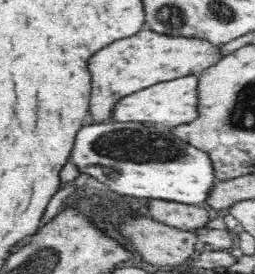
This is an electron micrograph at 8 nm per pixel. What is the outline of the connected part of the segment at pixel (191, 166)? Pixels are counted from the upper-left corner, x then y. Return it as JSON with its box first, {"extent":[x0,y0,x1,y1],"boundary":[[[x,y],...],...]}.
{"extent":[70,122,217,206],"boundary":[[[100,122],[82,126],[75,139],[70,161],[80,170],[80,174],[108,185],[108,189],[118,195],[198,206],[204,204],[217,181],[209,155],[174,137],[166,126]]]}

